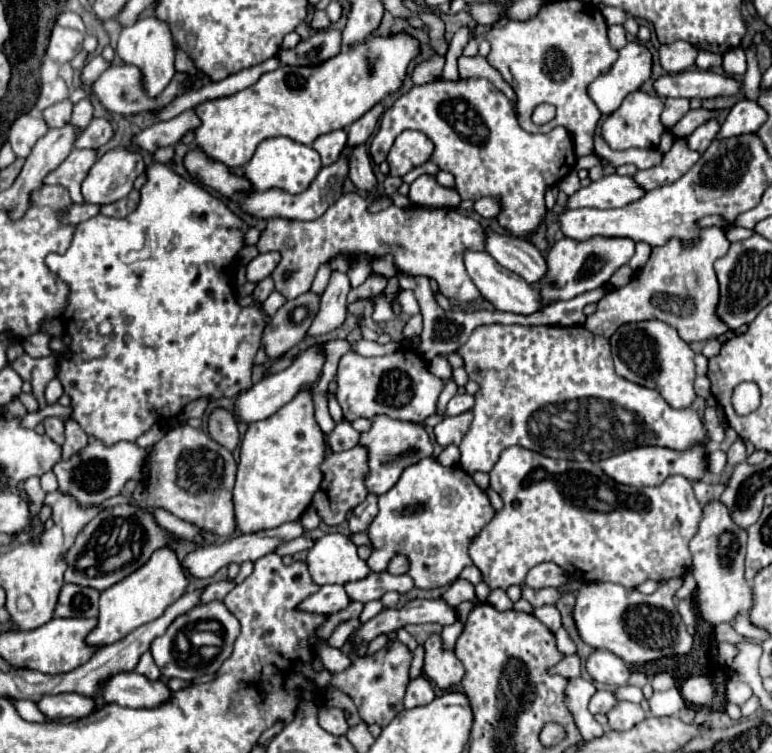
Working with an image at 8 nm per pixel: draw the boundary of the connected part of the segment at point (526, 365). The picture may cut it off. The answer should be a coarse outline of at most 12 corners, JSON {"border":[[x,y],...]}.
{"border":[[479,326],[467,474],[707,442],[587,328]]}

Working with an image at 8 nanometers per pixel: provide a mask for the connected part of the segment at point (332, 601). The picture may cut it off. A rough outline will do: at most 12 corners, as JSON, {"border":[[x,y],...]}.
{"border":[[321,586],[297,610],[333,614],[349,604],[343,586]]}

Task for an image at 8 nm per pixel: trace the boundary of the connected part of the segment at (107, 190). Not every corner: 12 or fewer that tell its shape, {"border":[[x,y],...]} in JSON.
{"border":[[109,150],[83,180],[85,202],[127,198],[145,164],[139,152]]}

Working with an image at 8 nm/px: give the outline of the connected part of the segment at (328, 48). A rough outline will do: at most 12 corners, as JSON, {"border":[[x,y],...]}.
{"border":[[317,30],[295,48],[279,46],[285,66],[319,66],[341,52],[341,30]]}

